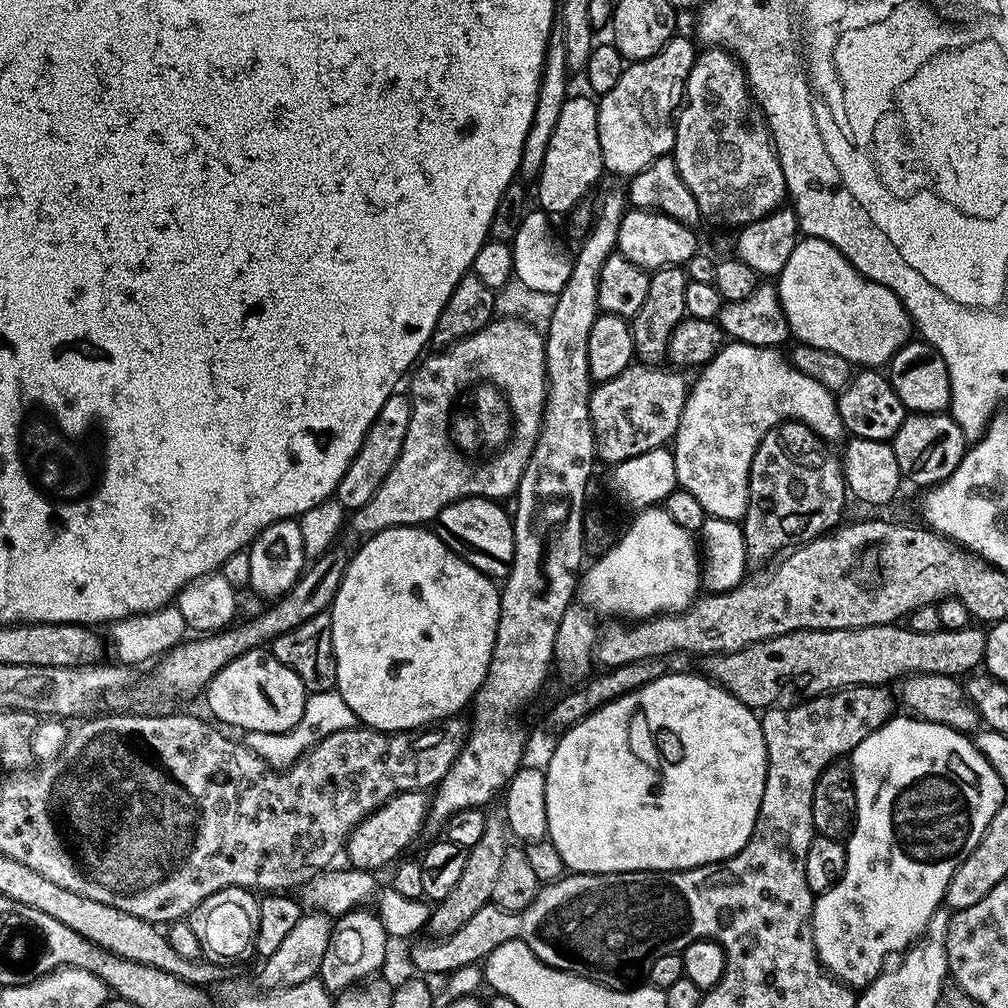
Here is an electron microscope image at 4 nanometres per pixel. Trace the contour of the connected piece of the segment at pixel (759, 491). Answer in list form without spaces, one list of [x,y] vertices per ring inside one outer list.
[[[785,420],[762,438],[750,462],[748,505],[742,521],[745,558],[749,569],[764,568],[768,563],[771,565],[781,554],[820,539],[841,523],[840,515],[844,512],[846,497],[844,472],[840,469],[840,456],[828,448],[831,448],[829,441],[822,439],[814,430],[810,430],[810,426],[801,424],[799,420]]]

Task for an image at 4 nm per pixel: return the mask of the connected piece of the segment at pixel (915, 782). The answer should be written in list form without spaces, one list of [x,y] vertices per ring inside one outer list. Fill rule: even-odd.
[[[893,715],[882,727],[874,730],[862,742],[858,742],[856,749],[850,754],[852,766],[852,780],[856,784],[856,823],[846,840],[846,866],[842,878],[830,890],[819,893],[815,897],[812,906],[812,929],[814,930],[814,946],[816,956],[820,963],[831,975],[835,976],[842,984],[847,984],[853,990],[863,990],[878,979],[881,972],[885,971],[888,959],[899,957],[908,951],[919,936],[923,936],[930,918],[941,911],[948,895],[950,878],[966,862],[966,858],[982,842],[982,838],[988,829],[988,823],[994,818],[994,814],[1005,803],[1006,789],[1000,781],[999,774],[994,766],[976,748],[975,743],[965,733],[954,730],[950,726],[935,724],[929,720],[913,718],[911,715]]]

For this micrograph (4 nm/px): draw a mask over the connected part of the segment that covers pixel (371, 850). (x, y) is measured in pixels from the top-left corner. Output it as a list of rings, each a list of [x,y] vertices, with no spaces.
[[[425,791],[399,792],[390,797],[351,832],[346,843],[347,863],[353,869],[379,870],[383,864],[399,861],[407,853],[404,851],[419,838],[426,818],[429,819],[430,809],[431,797]]]

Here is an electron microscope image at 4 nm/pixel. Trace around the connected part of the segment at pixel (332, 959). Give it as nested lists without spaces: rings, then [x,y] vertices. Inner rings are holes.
[[[357,906],[331,925],[326,954],[322,954],[318,977],[332,994],[342,993],[375,977],[379,973],[376,971],[383,966],[384,959],[388,956],[389,934],[377,913],[372,910],[367,912],[366,909],[368,908]]]

